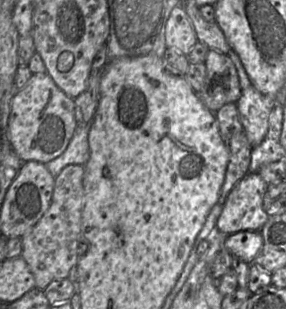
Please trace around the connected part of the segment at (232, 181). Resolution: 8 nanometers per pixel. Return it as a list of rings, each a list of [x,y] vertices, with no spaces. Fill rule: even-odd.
[[[242,131],[227,142],[229,161],[226,168],[225,180],[221,188],[218,204],[223,205],[228,194],[236,184],[249,173],[252,146]]]

